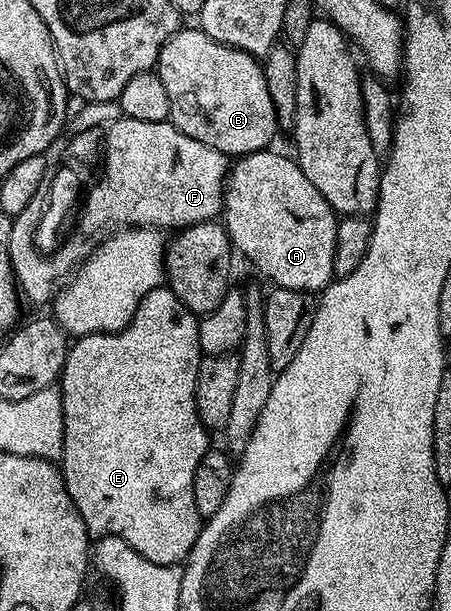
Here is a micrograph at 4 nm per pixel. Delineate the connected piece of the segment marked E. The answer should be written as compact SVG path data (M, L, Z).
M168 285L156 286L154 290L147 292L147 296L143 296L139 308L135 308L135 316L131 316L128 324L116 334L80 335L69 347L69 354L65 357L65 367L61 370L59 379L61 407L65 421L65 443L61 449L59 469L62 478L65 479L67 492L90 535L110 534L119 540L127 540L127 544L131 544L131 548L135 548L139 556L151 560L151 564L175 566L184 563L203 525L201 514L195 508L193 481L195 468L199 468L199 460L203 460L203 456L211 449L211 442L209 442L211 434L199 420L199 412L195 404L195 380L199 376L199 364L203 357L199 348L198 321L198 315L190 312Z

